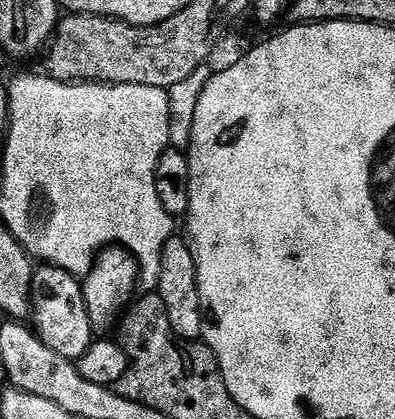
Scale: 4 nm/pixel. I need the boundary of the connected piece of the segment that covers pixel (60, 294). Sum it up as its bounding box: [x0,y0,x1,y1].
[32,264,96,362]

